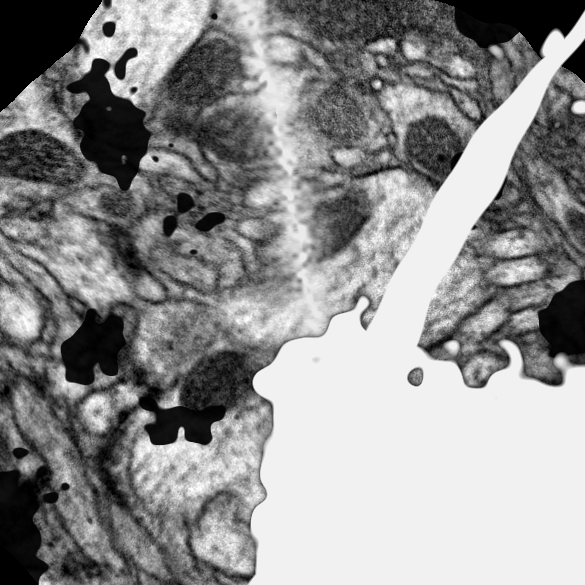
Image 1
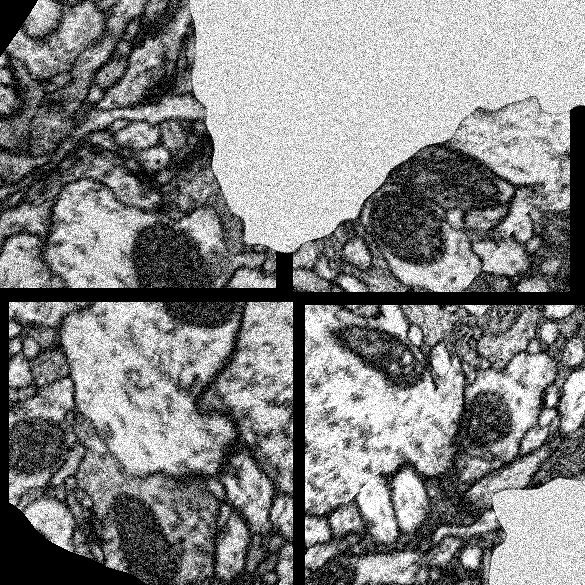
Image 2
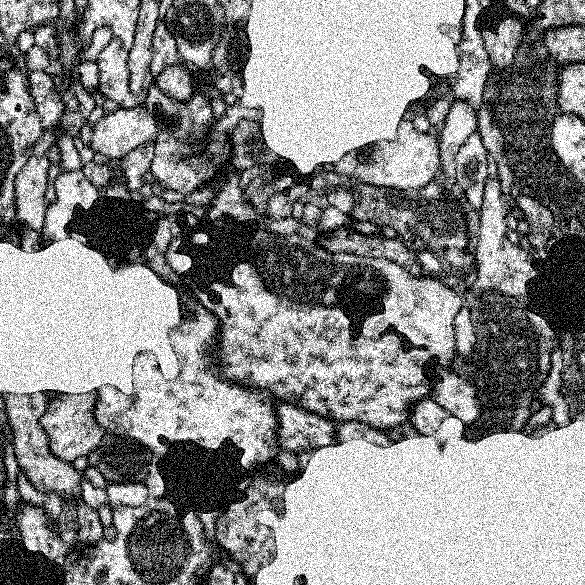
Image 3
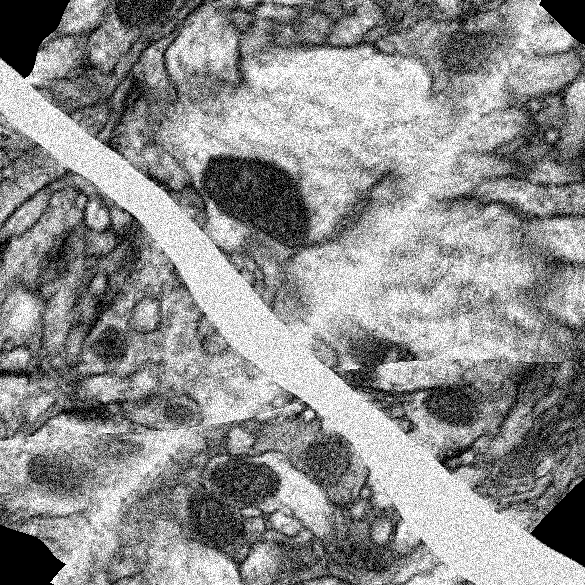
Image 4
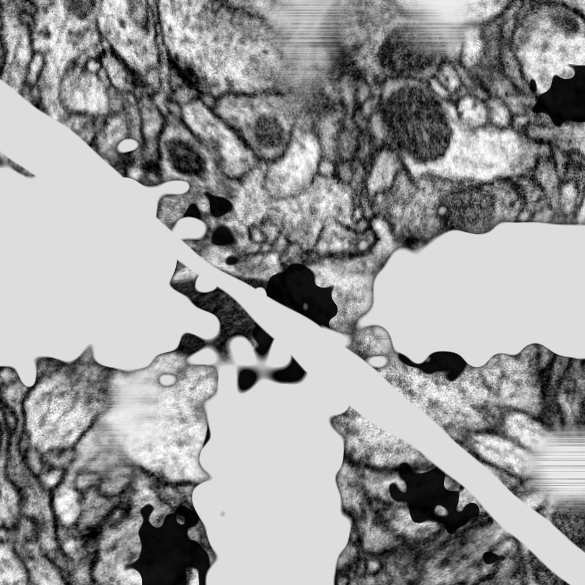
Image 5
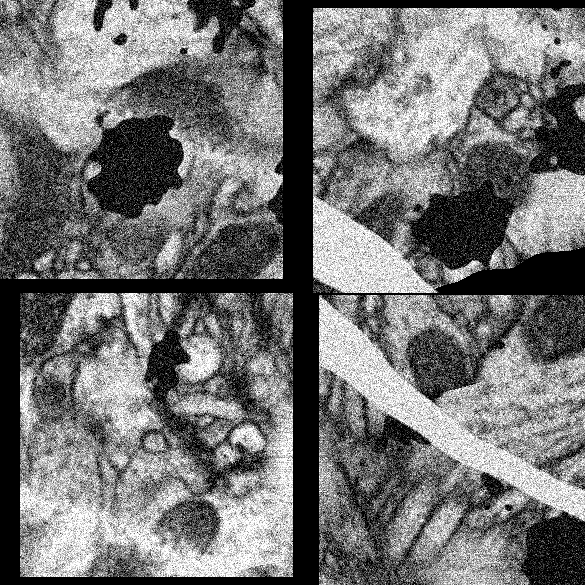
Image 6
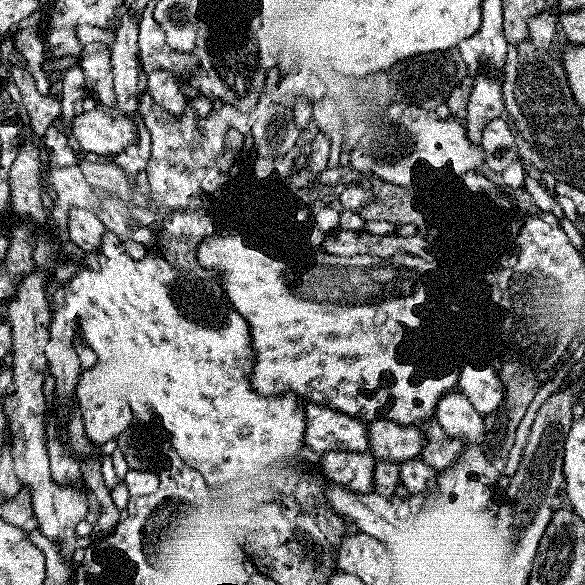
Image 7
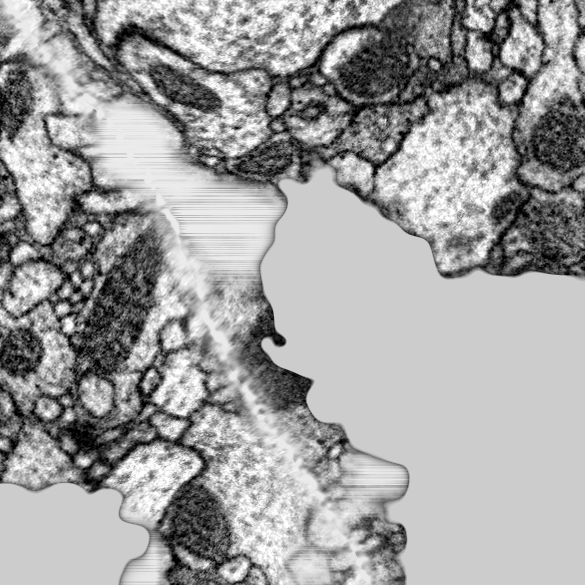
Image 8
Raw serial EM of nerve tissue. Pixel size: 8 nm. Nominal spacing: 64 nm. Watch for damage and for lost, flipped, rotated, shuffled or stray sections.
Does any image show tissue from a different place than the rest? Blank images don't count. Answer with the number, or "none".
8

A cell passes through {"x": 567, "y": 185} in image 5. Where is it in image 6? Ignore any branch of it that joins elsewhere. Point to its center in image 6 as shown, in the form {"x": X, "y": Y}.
{"x": 43, "y": 264}

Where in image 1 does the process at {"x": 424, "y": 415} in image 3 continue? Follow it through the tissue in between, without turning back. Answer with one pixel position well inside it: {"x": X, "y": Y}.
{"x": 506, "y": 273}

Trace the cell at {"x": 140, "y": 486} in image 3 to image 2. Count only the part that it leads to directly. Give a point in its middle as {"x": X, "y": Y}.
{"x": 17, "y": 374}

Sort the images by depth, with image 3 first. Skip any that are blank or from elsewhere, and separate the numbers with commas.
3, 7, 1, 6, 2, 4, 5

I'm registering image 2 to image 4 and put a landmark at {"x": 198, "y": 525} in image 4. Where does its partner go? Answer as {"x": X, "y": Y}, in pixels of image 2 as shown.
{"x": 446, "y": 158}

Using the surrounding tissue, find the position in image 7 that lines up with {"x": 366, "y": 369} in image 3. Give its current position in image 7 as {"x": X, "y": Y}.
{"x": 389, "y": 362}

